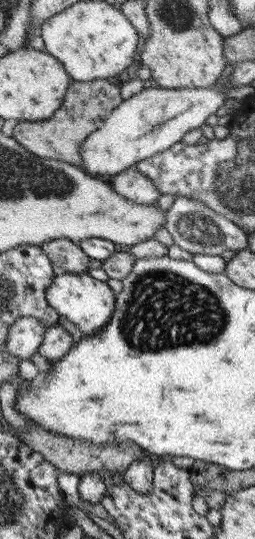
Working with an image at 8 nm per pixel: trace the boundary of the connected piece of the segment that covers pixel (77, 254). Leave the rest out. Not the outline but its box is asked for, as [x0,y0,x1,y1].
[39,238,88,274]

